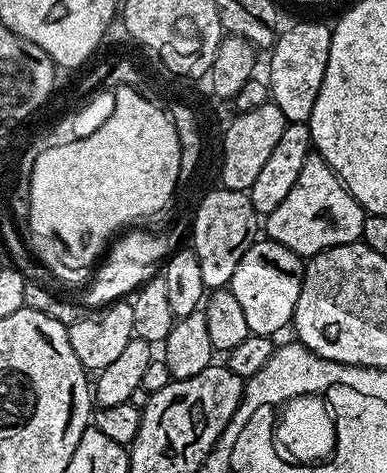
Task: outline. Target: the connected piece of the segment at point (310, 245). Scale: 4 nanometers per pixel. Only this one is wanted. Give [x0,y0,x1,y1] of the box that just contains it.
[263,152,366,256]

